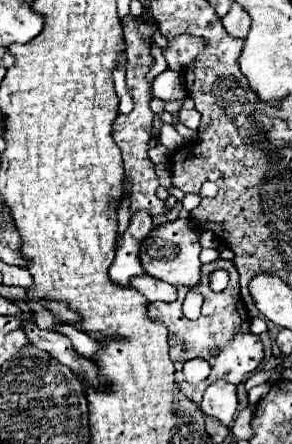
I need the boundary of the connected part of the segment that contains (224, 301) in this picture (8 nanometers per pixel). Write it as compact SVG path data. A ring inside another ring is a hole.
M217 259L213 263L207 263L203 265L203 281L199 283L199 291L203 293L205 297L205 305L201 309L201 317L197 321L191 321L183 315L182 303L189 291L189 287L179 285L178 299L175 303L151 303L149 305L149 315L153 319L159 319L163 321L167 327L169 327L169 347L171 347L171 361L175 363L175 369L177 369L177 381L179 381L179 387L181 391L193 399L193 401L201 401L203 397L203 391L207 385L189 385L183 381L181 377L181 369L183 369L183 363L187 363L189 359L205 359L209 365L211 365L211 377L209 377L209 383L211 381L217 381L217 379L227 379L229 383L233 385L239 385L243 383L249 373L253 373L259 363L263 361L263 345L261 345L261 339L259 335L253 335L247 319L249 313L245 309L245 303L241 299L241 293L239 293L239 273L237 273L237 267L231 263L231 261L223 261L223 259ZM213 269L227 269L229 275L231 275L231 281L227 285L225 291L221 293L215 293L211 291L209 287L209 273ZM181 345L187 345L187 349L181 349ZM211 347L219 347L219 353L217 355L211 355Z

